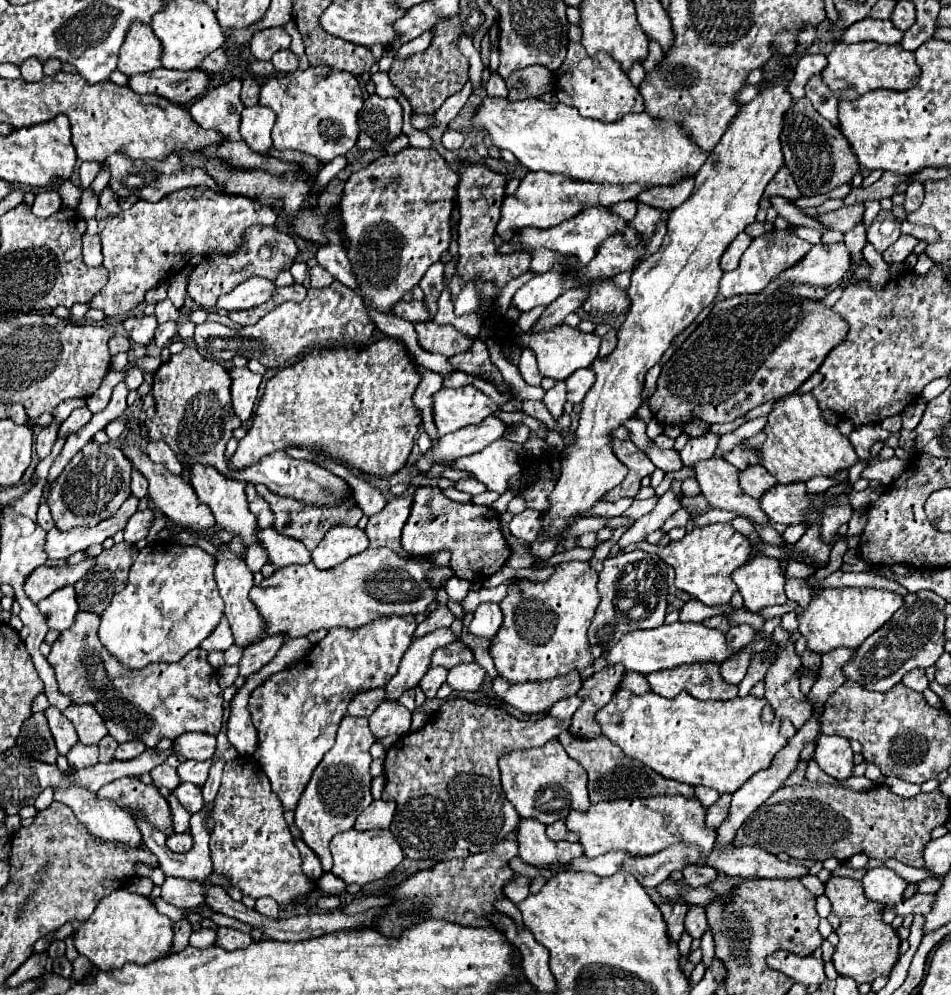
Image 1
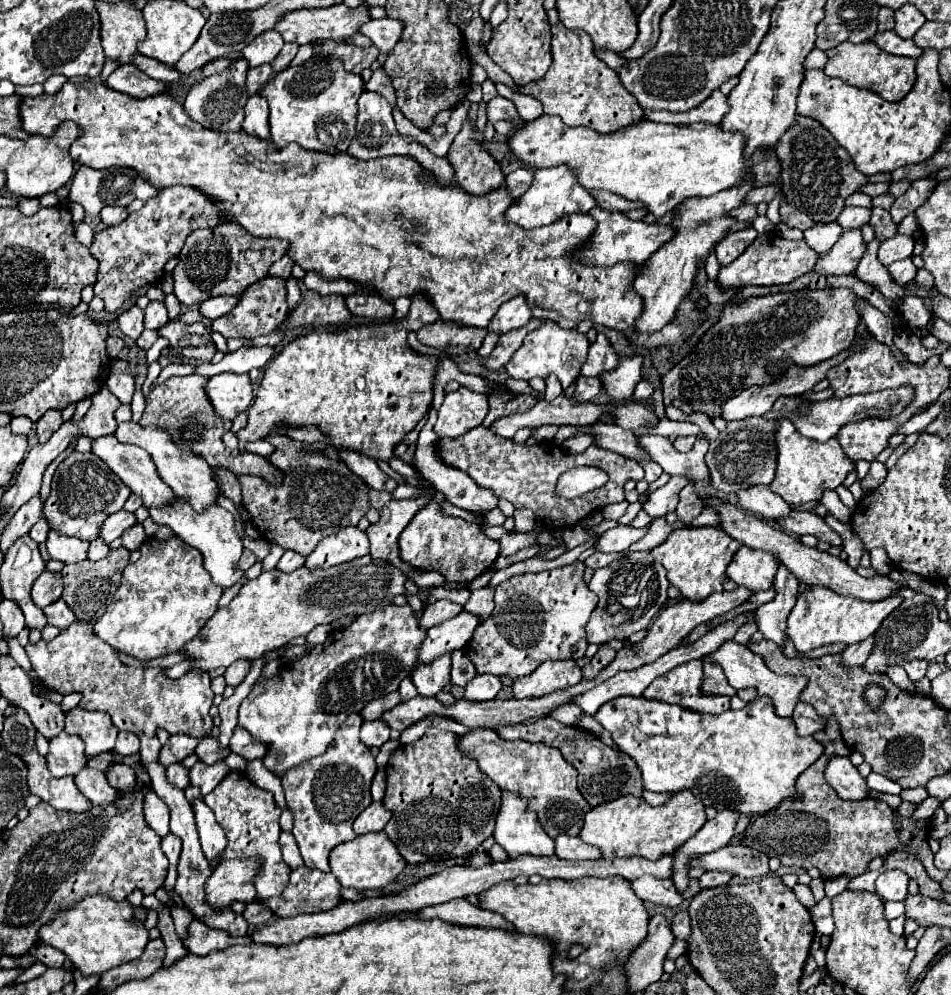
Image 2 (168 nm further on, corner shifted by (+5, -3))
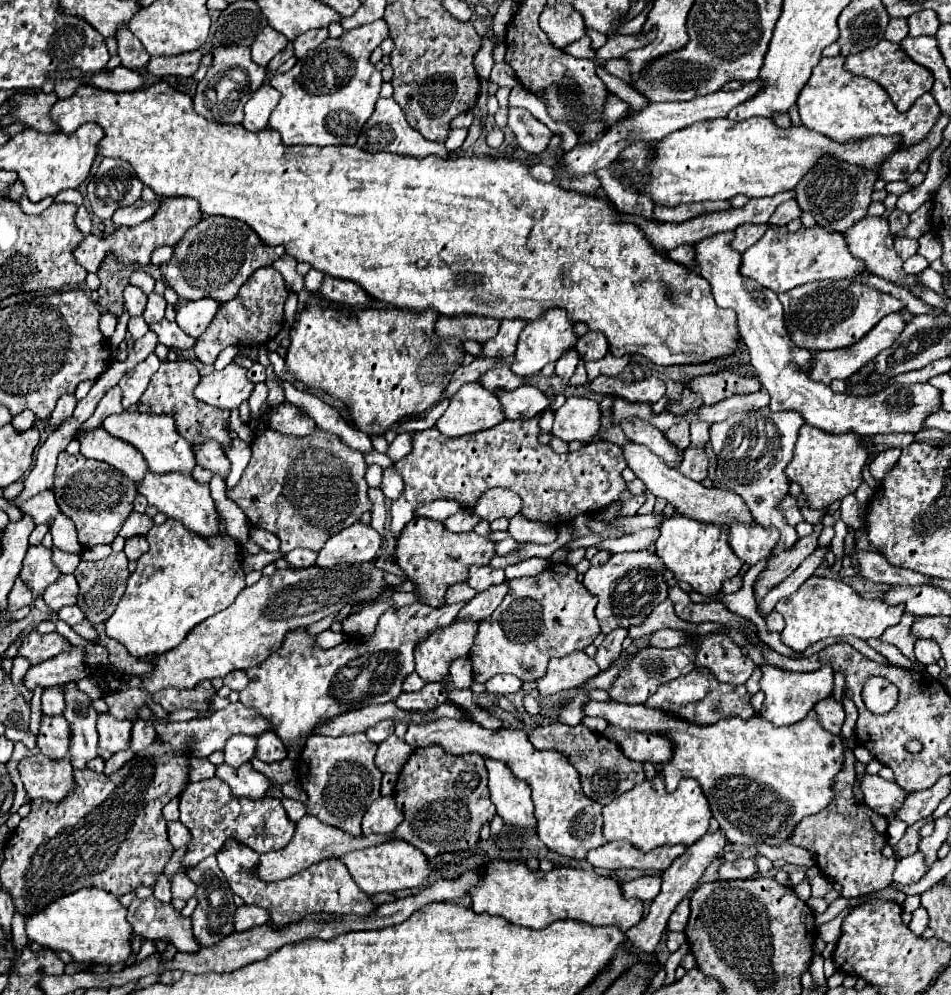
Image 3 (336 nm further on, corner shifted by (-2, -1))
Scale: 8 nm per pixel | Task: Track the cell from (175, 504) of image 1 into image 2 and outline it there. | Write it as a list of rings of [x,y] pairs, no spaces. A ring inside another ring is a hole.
[[[104,435],[98,439],[92,439],[92,453],[98,455],[130,487],[132,493],[144,499],[144,507],[162,507],[166,503],[172,503],[174,493],[168,489],[168,485],[164,485],[164,481],[160,481],[160,475],[156,473],[156,467],[152,465],[152,457],[148,457],[144,449],[136,445],[124,445],[116,441],[114,435]]]

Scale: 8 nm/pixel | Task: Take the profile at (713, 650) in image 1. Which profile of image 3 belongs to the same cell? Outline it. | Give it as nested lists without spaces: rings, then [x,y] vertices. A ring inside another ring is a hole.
[[[759,665],[759,669],[761,669],[759,685],[761,691],[765,693],[765,703],[759,713],[775,725],[791,725],[801,721],[817,701],[829,697],[833,691],[833,669],[829,665],[813,673],[789,673],[771,665]]]

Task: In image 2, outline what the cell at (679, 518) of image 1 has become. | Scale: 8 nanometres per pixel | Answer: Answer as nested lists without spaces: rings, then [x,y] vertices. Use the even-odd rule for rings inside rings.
[[[648,525],[642,529],[614,527],[614,529],[608,529],[604,535],[600,535],[594,549],[602,551],[602,553],[620,553],[620,551],[628,549],[632,543],[636,543],[640,537],[644,537],[646,533],[648,533]]]

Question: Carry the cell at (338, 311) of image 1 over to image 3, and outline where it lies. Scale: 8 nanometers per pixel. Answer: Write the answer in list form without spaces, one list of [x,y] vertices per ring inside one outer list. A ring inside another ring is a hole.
[[[167,319],[149,325],[149,329],[157,333],[159,343],[163,343],[171,349],[193,349],[195,347],[195,339],[191,339],[177,323],[171,323]]]

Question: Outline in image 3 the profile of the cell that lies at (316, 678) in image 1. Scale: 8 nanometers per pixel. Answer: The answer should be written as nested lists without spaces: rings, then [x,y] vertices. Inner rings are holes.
[[[425,603],[389,607],[381,613],[373,635],[347,639],[327,651],[313,649],[313,637],[307,637],[305,629],[291,631],[283,645],[259,663],[259,667],[247,669],[249,685],[241,691],[239,701],[263,715],[287,747],[291,743],[303,743],[315,733],[319,723],[331,721],[335,715],[355,711],[355,707],[363,705],[395,701],[401,693],[403,679],[415,671],[413,659],[419,639],[451,625],[461,607],[463,603],[443,605],[439,609]]]

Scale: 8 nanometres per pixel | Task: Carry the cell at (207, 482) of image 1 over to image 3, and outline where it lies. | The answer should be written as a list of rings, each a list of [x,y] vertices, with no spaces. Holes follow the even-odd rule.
[[[123,411],[119,415],[109,415],[103,421],[103,429],[107,429],[113,437],[119,437],[133,447],[137,447],[143,457],[147,459],[149,467],[153,473],[173,473],[179,471],[183,475],[191,475],[197,461],[195,461],[195,451],[193,445],[187,443],[175,427],[175,419],[169,415],[153,415],[153,413],[139,413],[139,411]]]

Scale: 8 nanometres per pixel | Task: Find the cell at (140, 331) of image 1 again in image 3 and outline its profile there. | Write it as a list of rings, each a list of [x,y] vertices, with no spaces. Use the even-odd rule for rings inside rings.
[[[127,285],[125,293],[125,309],[131,317],[141,317],[143,311],[145,311],[145,303],[147,303],[147,295],[139,289],[139,287],[133,287],[133,285]]]

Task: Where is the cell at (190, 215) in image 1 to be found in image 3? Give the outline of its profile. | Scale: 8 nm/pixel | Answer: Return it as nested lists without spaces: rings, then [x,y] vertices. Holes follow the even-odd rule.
[[[183,197],[161,199],[159,211],[151,217],[151,221],[147,219],[141,225],[135,225],[135,227],[119,227],[109,237],[87,235],[81,241],[81,245],[77,247],[75,259],[77,259],[79,265],[83,265],[89,273],[95,273],[95,275],[99,271],[99,263],[107,255],[115,255],[115,259],[119,259],[121,265],[149,267],[151,265],[151,253],[157,247],[161,247],[161,245],[171,245],[173,247],[173,243],[179,243],[179,239],[185,235],[185,231],[189,227],[193,227],[195,223],[199,223],[199,219],[203,219],[203,213],[199,211],[199,203],[195,203],[195,199],[183,199]]]

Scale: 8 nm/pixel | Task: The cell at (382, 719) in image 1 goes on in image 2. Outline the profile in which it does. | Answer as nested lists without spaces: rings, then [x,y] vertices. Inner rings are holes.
[[[374,719],[374,721],[364,721],[362,731],[360,731],[360,741],[368,747],[380,747],[390,739],[390,729],[384,725],[384,721]]]

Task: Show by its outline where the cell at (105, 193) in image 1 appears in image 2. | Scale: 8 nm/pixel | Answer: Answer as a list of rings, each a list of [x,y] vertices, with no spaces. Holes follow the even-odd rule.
[[[104,207],[100,211],[100,217],[102,217],[102,223],[112,227],[112,225],[118,225],[120,221],[124,221],[128,217],[128,211],[124,207]]]

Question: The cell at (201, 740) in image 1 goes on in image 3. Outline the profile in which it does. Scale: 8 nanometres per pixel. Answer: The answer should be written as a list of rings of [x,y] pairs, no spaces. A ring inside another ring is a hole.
[[[235,735],[231,739],[227,739],[227,745],[223,749],[225,753],[225,763],[231,767],[239,767],[247,761],[253,759],[255,753],[255,737],[247,737],[247,735]]]

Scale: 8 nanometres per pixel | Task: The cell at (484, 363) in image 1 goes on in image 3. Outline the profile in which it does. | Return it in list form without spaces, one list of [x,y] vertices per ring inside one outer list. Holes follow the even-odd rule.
[[[541,413],[535,419],[505,419],[497,427],[459,439],[441,435],[437,427],[415,433],[411,453],[395,463],[405,481],[405,491],[391,505],[393,539],[399,537],[419,507],[435,499],[455,499],[463,507],[473,507],[479,495],[491,487],[515,491],[523,501],[521,513],[527,519],[551,525],[571,523],[581,513],[591,515],[621,497],[625,491],[621,471],[627,467],[621,447],[597,441],[577,453],[559,455],[550,445],[537,441],[539,421]]]

